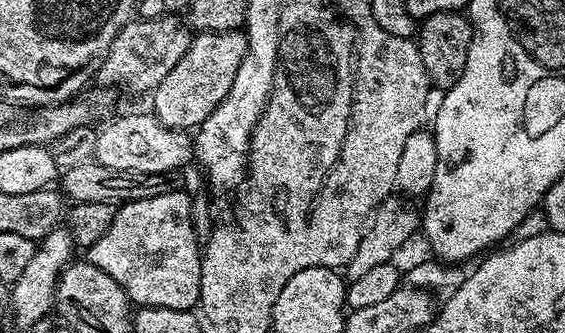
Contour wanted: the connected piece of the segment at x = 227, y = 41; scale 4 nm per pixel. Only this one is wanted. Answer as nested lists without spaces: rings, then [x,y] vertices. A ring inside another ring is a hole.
[[[228,30],[222,34],[198,33],[187,52],[183,52],[183,60],[179,60],[179,64],[167,72],[167,80],[152,91],[152,113],[173,130],[189,132],[200,126],[211,112],[215,112],[227,92],[231,92],[235,72],[239,72],[246,52],[247,40],[241,30]]]

